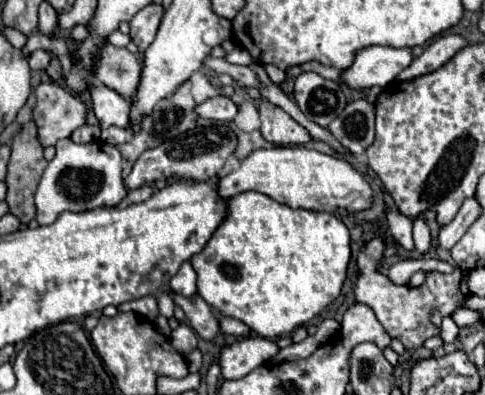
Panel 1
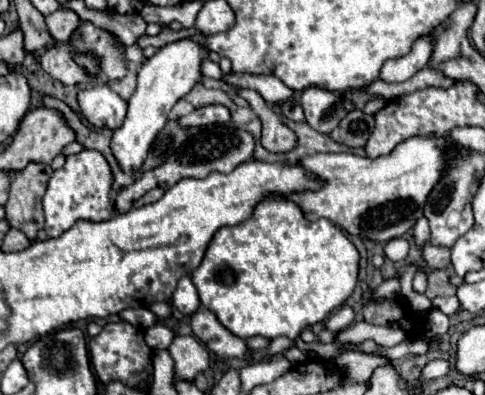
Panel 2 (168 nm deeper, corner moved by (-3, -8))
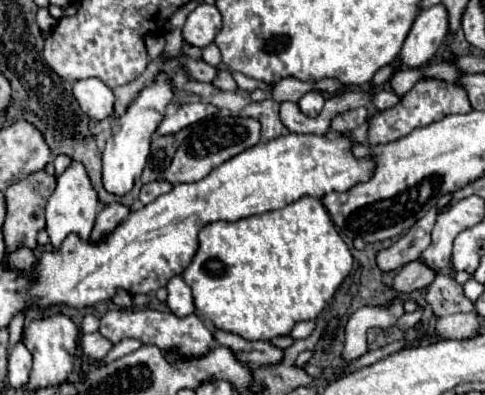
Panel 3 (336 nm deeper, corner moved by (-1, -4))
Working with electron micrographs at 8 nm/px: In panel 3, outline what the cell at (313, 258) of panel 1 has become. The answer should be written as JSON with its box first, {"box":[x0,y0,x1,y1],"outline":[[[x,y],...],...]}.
{"box":[182,196,352,340],"outline":[[[310,196],[280,210],[236,222],[206,224],[198,234],[198,244],[196,256],[182,272],[182,280],[192,288],[196,312],[202,320],[212,322],[214,328],[238,334],[244,340],[272,340],[290,334],[300,320],[316,320],[352,268],[352,254],[336,232],[326,208]]]}

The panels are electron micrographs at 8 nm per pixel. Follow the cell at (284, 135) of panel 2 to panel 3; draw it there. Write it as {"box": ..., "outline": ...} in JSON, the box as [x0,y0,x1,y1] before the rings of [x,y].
{"box":[212,68,238,90],"outline":[[[220,68],[218,70],[218,74],[216,74],[216,78],[212,80],[212,86],[214,88],[218,88],[218,90],[236,90],[238,86],[236,86],[236,82],[234,82],[234,78],[232,78],[232,74],[230,72],[226,72],[224,68]]]}

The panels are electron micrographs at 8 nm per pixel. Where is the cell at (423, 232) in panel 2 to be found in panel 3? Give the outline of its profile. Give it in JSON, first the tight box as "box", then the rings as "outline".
{"box":[376,208,438,272],"outline":[[[432,208],[404,236],[400,236],[398,242],[394,242],[390,248],[380,250],[376,254],[378,268],[382,272],[394,272],[404,264],[416,260],[430,244],[430,232],[434,228],[436,216],[438,216],[438,208]]]}

